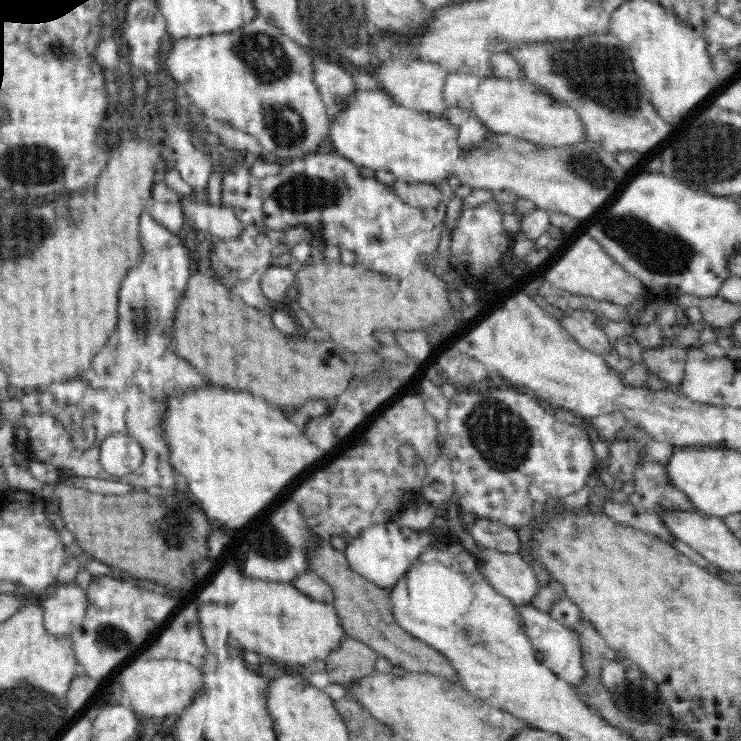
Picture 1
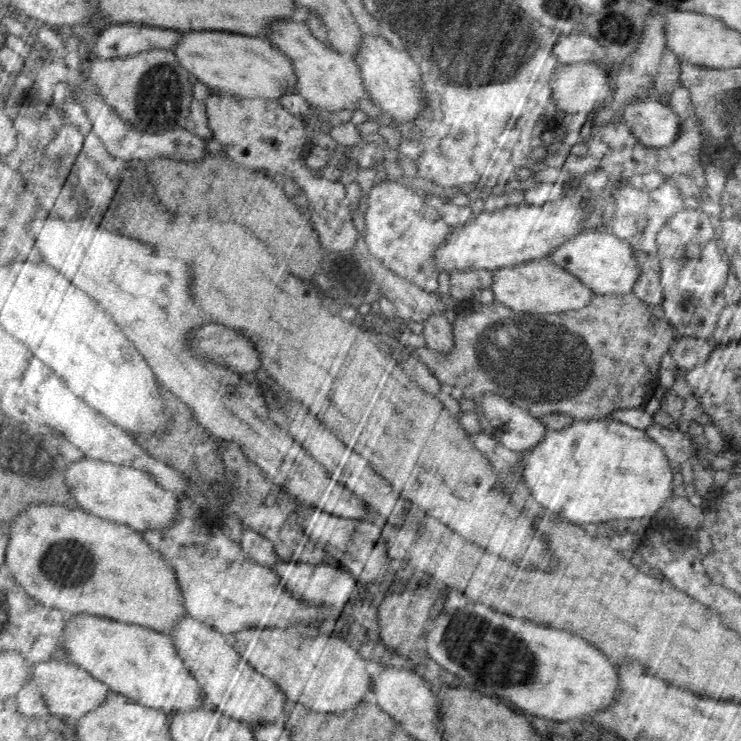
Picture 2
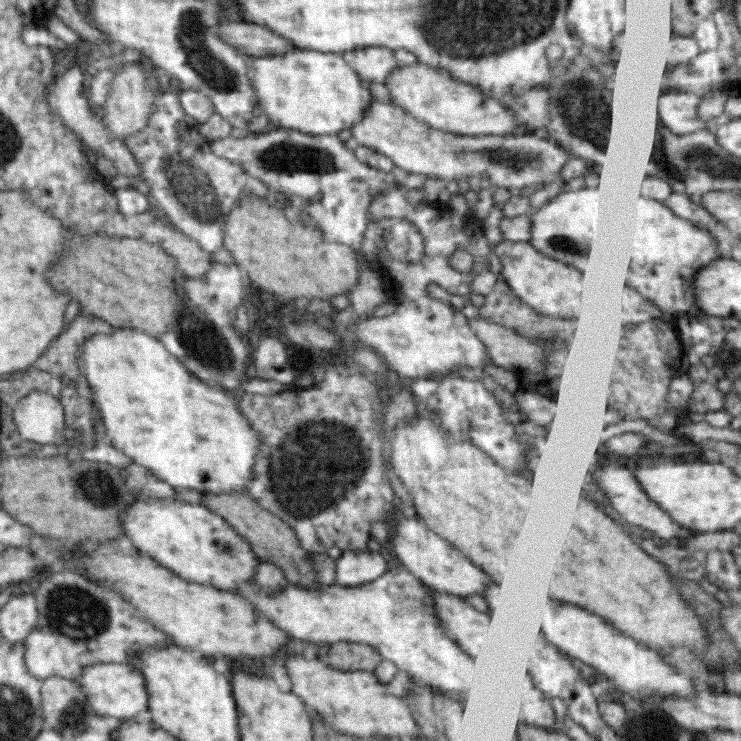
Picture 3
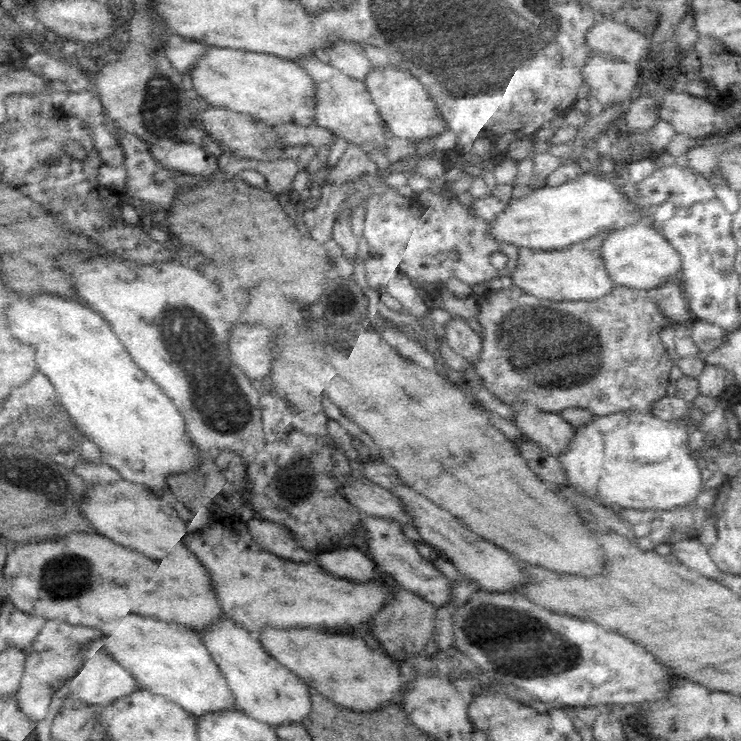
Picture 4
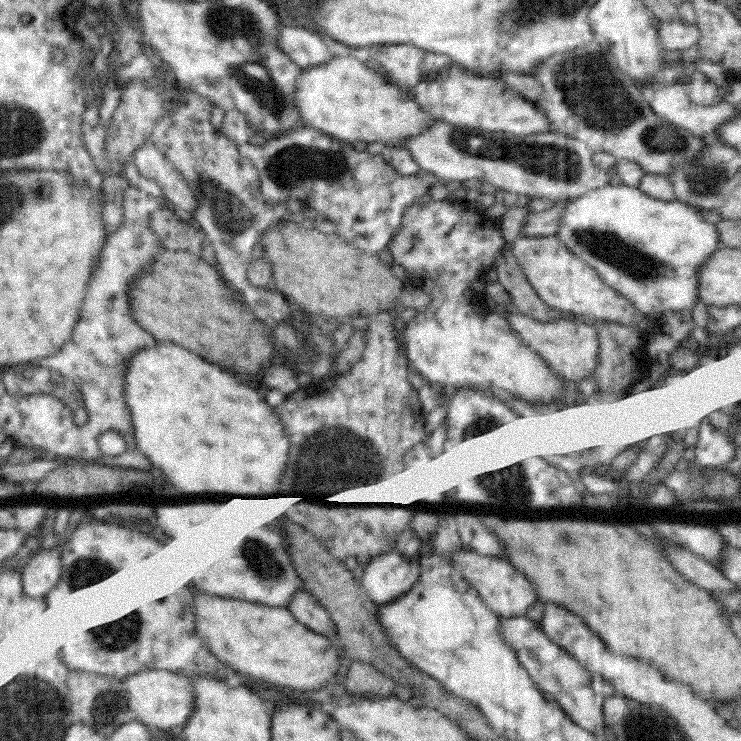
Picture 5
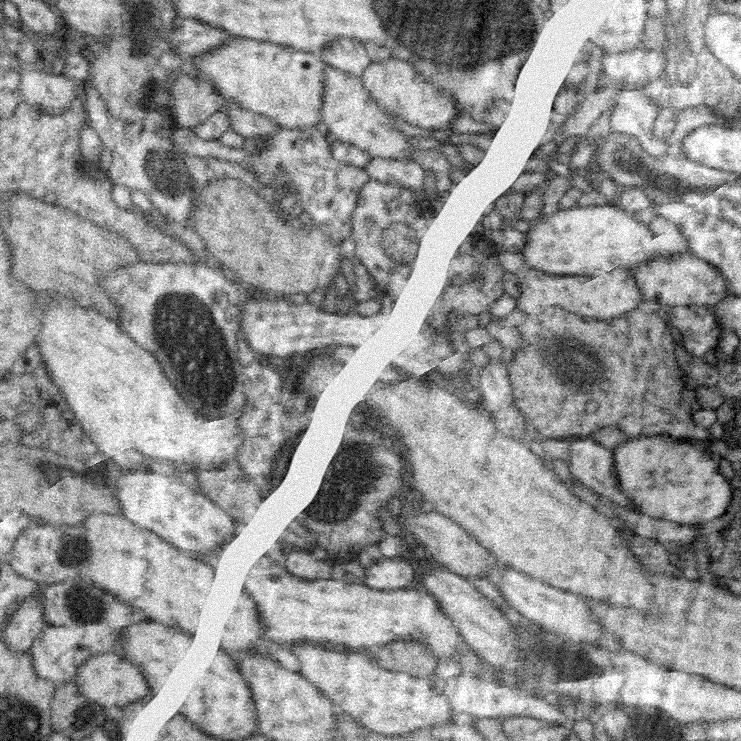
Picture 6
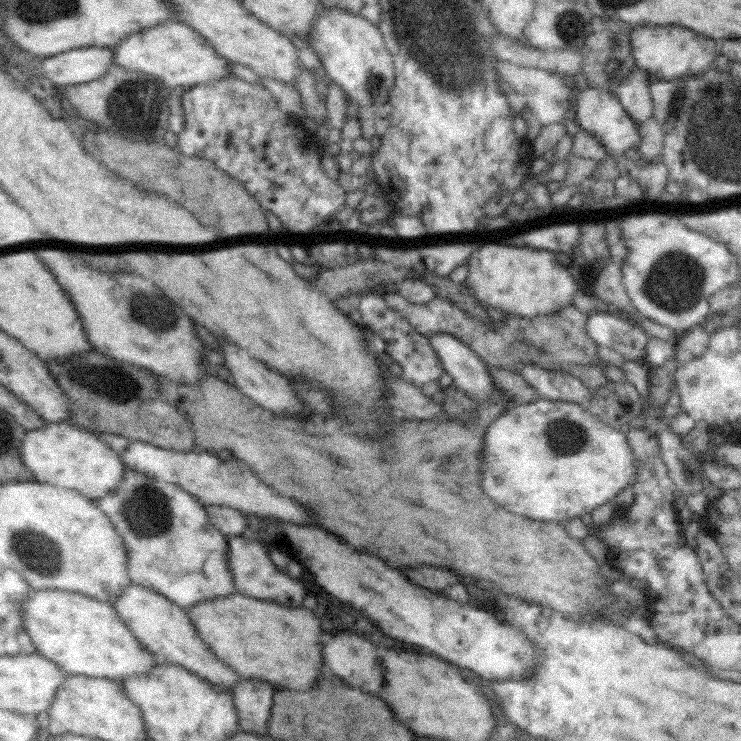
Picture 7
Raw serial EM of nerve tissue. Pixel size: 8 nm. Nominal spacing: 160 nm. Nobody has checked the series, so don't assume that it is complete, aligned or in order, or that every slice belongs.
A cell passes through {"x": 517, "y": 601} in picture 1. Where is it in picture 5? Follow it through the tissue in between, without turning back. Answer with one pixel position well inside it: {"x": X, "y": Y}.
{"x": 504, "y": 590}

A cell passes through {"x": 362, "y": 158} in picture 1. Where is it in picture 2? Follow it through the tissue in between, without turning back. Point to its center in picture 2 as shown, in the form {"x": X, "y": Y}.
{"x": 248, "y": 68}

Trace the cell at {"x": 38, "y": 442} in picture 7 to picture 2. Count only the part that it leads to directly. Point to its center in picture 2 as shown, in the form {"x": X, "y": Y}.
{"x": 118, "y": 494}

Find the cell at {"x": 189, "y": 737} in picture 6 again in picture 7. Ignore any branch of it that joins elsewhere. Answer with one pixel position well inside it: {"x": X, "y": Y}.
{"x": 92, "y": 707}

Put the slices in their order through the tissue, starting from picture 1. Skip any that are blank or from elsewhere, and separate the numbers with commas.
1, 5, 3, 6, 4, 2, 7

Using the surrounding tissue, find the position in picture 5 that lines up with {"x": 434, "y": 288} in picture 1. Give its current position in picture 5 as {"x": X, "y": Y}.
{"x": 410, "y": 283}

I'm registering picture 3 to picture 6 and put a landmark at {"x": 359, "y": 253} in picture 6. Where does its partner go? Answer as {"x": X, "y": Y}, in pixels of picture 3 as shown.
{"x": 362, "y": 250}

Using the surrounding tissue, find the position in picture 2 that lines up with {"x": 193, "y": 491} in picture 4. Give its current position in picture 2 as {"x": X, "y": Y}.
{"x": 202, "y": 478}

